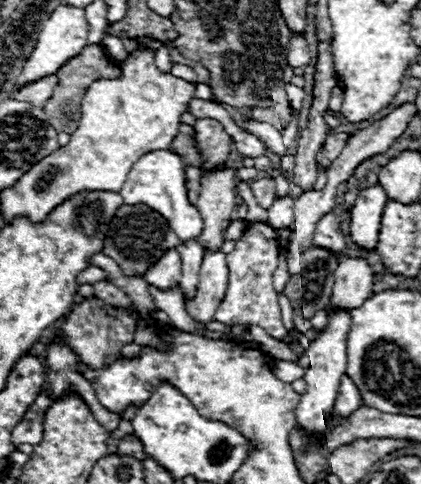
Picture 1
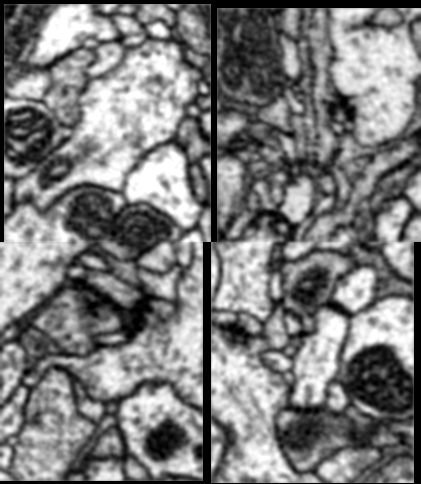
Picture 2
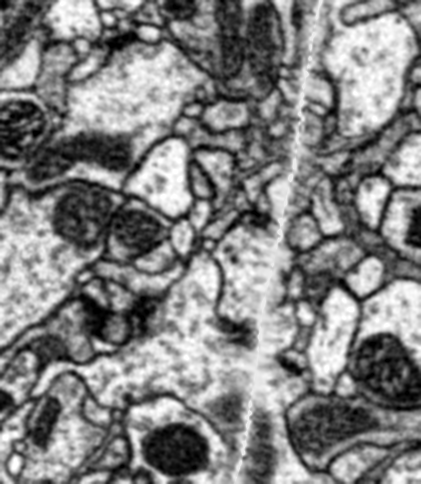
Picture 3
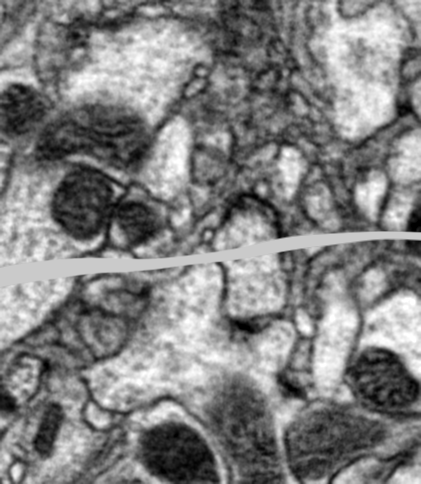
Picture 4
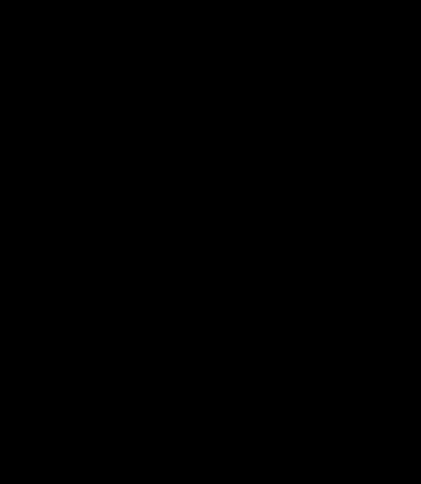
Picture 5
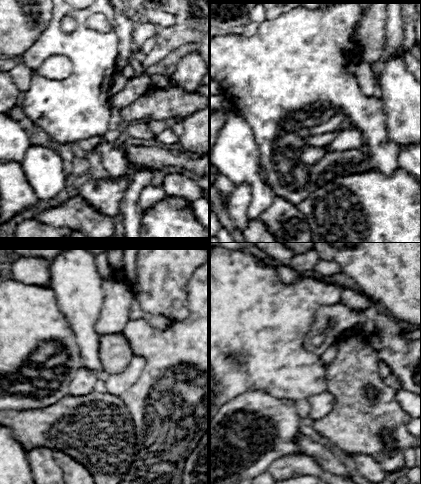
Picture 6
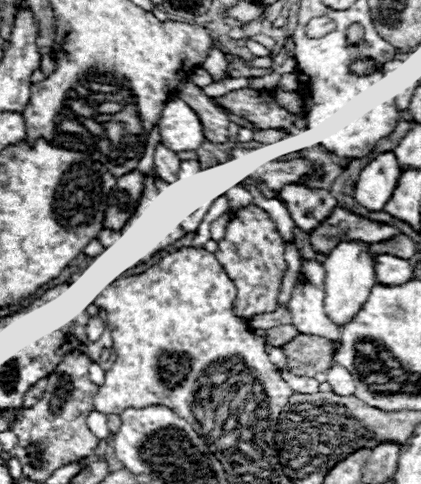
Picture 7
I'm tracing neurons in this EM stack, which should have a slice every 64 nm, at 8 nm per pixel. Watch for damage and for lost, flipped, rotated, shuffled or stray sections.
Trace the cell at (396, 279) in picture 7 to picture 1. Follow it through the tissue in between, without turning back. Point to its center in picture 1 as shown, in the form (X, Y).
(354, 284)

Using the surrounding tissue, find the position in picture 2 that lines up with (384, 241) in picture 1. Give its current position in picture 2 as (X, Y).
(389, 253)

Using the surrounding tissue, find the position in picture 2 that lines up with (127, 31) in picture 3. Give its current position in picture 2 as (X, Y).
(137, 26)

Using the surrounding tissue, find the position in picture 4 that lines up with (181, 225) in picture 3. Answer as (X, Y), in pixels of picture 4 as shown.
(181, 215)

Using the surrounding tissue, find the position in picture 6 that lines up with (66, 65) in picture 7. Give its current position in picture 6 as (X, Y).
(349, 80)

